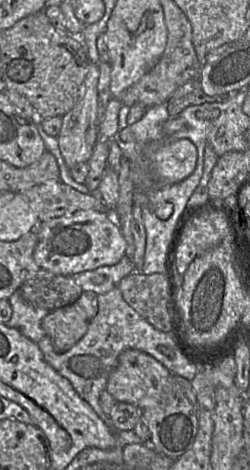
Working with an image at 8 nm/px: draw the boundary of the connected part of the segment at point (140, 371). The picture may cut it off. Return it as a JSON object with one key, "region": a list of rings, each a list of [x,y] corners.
{"region":[[[136,349],[123,351],[109,376],[105,390],[117,402],[132,404],[141,410],[159,405],[171,397],[170,372],[155,358]]]}

